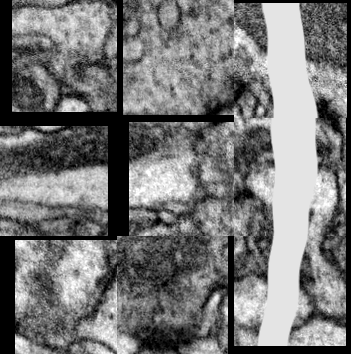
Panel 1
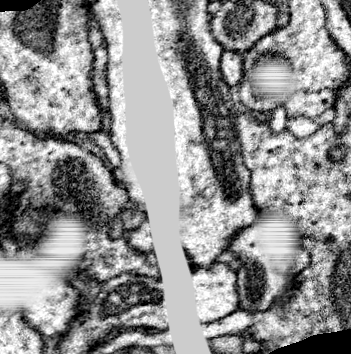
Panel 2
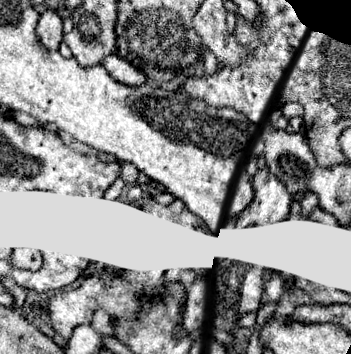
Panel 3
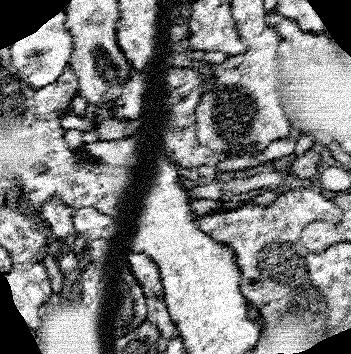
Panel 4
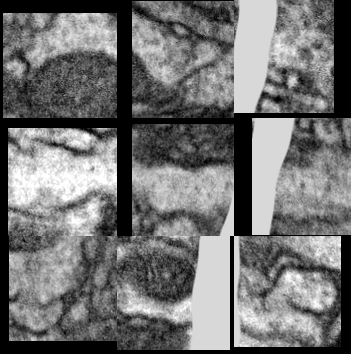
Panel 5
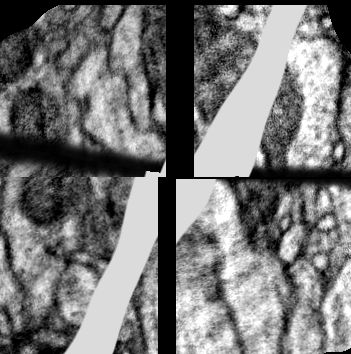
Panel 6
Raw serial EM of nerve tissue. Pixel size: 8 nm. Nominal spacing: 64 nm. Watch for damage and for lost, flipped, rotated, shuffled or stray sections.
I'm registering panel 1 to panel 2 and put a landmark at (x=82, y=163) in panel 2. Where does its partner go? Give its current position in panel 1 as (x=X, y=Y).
(x=121, y=248)

